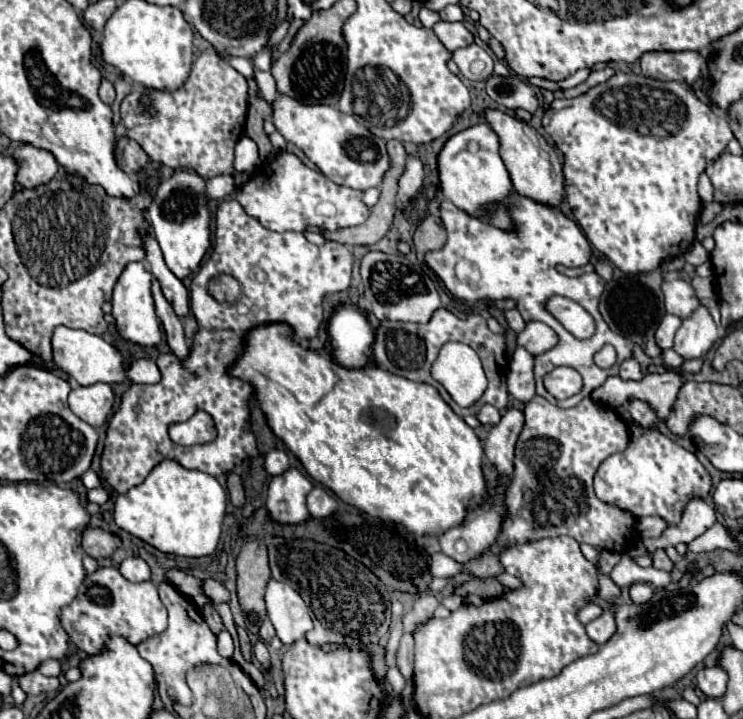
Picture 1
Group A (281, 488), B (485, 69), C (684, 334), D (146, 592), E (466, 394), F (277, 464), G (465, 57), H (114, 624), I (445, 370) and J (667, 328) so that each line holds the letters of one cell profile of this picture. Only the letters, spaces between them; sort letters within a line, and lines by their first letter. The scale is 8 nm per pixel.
A
B G
C
D H
E I
F
J

